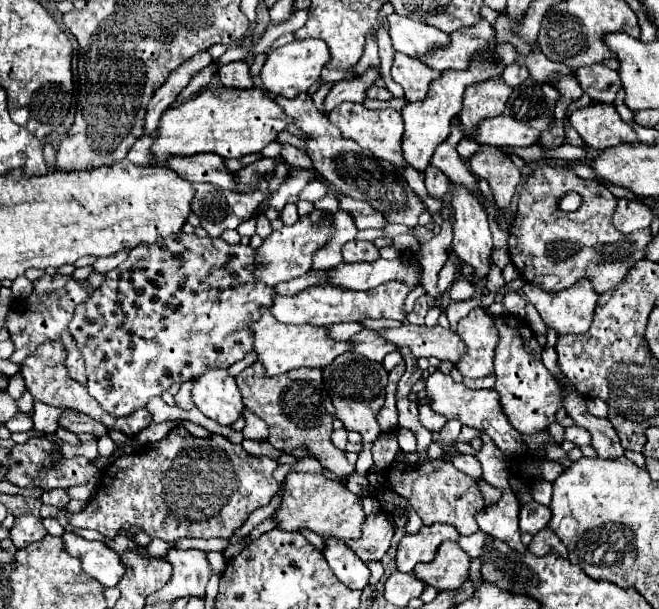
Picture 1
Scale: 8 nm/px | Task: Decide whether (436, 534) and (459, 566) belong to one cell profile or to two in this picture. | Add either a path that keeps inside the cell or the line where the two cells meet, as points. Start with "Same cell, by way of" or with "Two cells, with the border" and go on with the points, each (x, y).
Two cells, with the border (414, 573), (418, 564), (431, 563), (435, 559), (437, 549), (443, 541), (458, 541)

